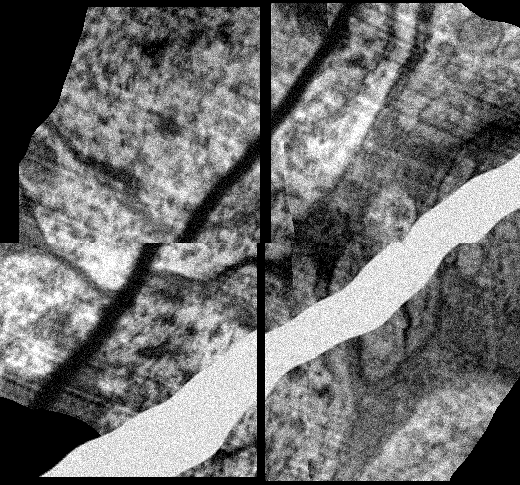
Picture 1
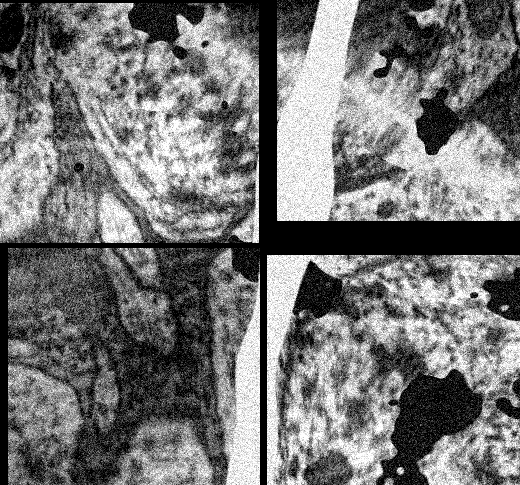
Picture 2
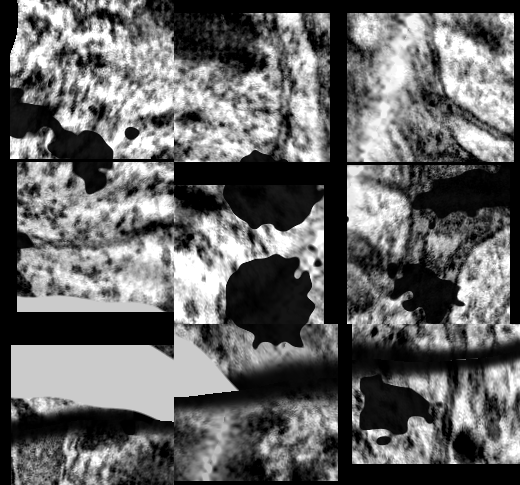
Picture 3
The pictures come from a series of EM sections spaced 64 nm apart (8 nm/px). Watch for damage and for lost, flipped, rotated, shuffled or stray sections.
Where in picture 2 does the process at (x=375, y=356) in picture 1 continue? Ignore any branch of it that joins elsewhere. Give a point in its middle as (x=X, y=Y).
(x=118, y=225)

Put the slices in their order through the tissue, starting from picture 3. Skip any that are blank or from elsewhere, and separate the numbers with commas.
3, 2, 1

